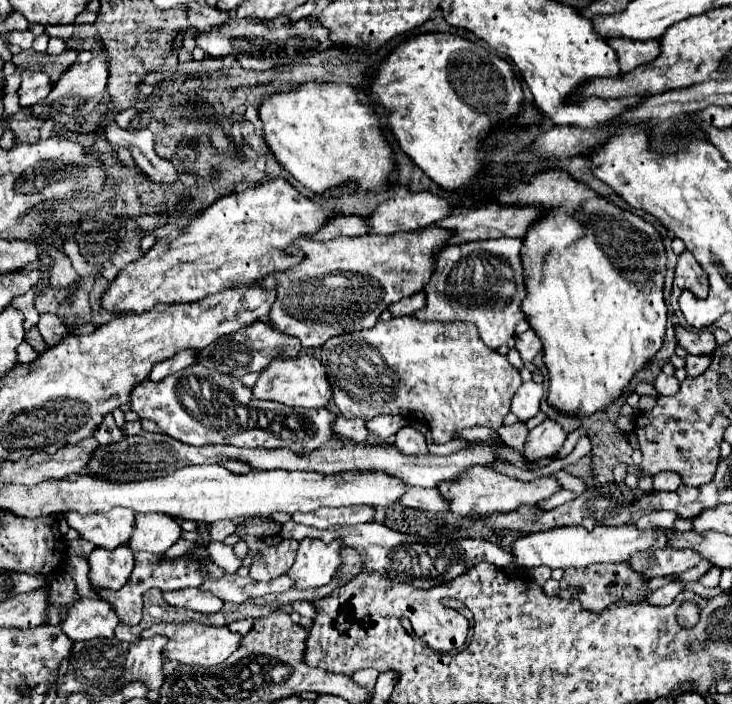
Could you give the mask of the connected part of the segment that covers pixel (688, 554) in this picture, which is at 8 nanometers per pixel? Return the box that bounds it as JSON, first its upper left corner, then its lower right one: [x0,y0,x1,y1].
[628,549,702,577]

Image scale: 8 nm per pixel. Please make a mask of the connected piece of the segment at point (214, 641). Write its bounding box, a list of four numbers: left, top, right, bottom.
[140,623,240,667]

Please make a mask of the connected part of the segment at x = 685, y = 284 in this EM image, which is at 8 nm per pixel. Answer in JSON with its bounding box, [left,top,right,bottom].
[670,251,710,329]

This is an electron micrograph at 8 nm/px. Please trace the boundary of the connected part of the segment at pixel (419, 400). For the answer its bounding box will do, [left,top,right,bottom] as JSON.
[322,317,522,443]

